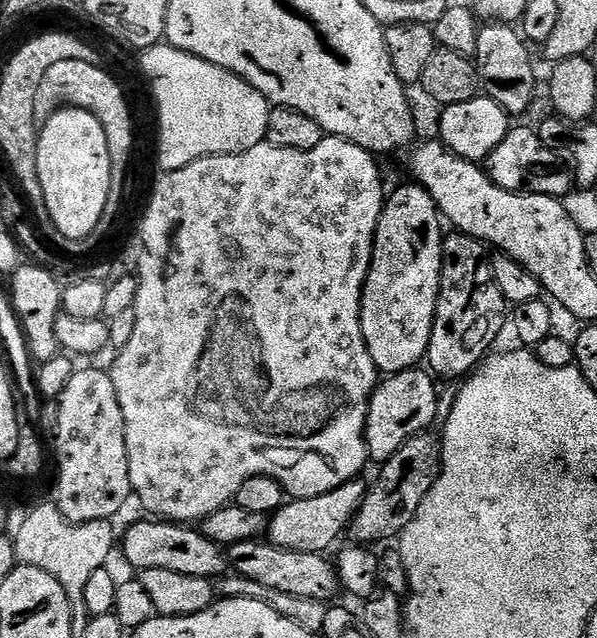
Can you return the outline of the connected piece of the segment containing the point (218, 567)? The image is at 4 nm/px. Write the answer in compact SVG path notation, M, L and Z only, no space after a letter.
M146 517L143 523L134 523L126 531L126 536L120 539L120 555L127 559L135 572L142 572L144 569L172 569L172 573L184 573L188 577L204 577L213 580L214 575L221 576L222 570L227 570L228 559L224 554L223 548L211 541L209 537L203 535L201 530L194 531L190 525L183 525L178 521L155 521L153 518Z

